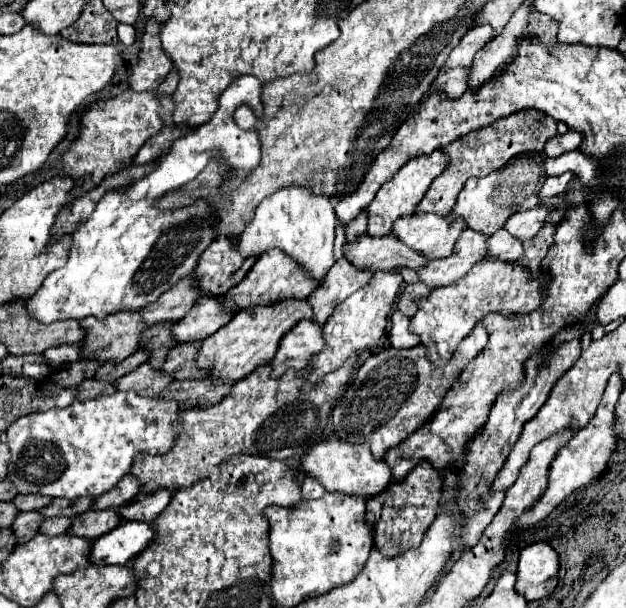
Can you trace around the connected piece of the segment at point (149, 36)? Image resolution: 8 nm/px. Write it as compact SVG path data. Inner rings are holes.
M156 19L146 21L140 61L132 67L130 73L130 85L134 91L154 91L156 85L160 85L160 81L164 81L164 77L174 67L172 59L164 53L160 45L160 29L162 23L158 23Z

